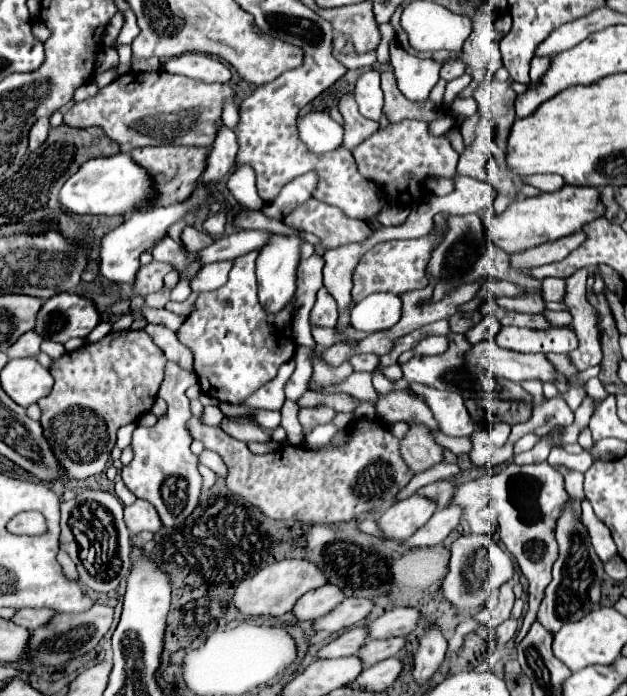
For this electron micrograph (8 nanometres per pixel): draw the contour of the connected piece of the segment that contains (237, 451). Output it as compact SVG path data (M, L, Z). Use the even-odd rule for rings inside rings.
M196 417L188 421L188 431L192 439L198 439L204 443L206 449L216 451L226 467L226 487L246 499L250 505L258 507L266 517L270 519L294 519L300 523L320 523L320 525L330 525L338 521L352 521L360 517L362 513L370 513L372 509L382 509L388 507L394 501L394 495L398 489L402 489L410 479L410 469L406 463L402 463L398 455L398 439L384 429L384 425L378 419L362 419L354 423L352 439L346 447L342 449L330 449L330 451L302 451L302 447L278 447L272 453L266 455L254 455L246 443L230 437L224 433L220 427L208 427L202 425Z

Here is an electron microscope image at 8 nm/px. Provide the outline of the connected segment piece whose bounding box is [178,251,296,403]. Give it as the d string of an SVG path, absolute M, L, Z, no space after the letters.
M252 251L250 255L236 259L228 283L216 291L202 293L196 301L196 311L192 311L178 329L180 343L194 349L194 371L198 375L198 385L202 393L224 403L244 403L254 391L272 381L278 373L278 367L292 359L296 351L292 339L292 303L286 305L286 309L282 309L278 315L266 315L266 311L262 311L258 303L254 267L256 257L258 253Z

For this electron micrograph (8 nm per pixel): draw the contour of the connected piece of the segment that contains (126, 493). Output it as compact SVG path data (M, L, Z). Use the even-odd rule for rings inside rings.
M116 479L116 495L118 495L118 499L120 499L124 505L130 505L130 503L136 499L136 495L130 493L130 489L124 485L122 479Z

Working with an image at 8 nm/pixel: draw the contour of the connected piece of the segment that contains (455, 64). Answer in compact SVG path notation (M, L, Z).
M452 59L452 61L448 61L448 63L442 67L440 77L446 79L446 81L456 79L456 77L460 77L460 75L464 73L464 69L466 69L466 65L464 65L460 59Z

